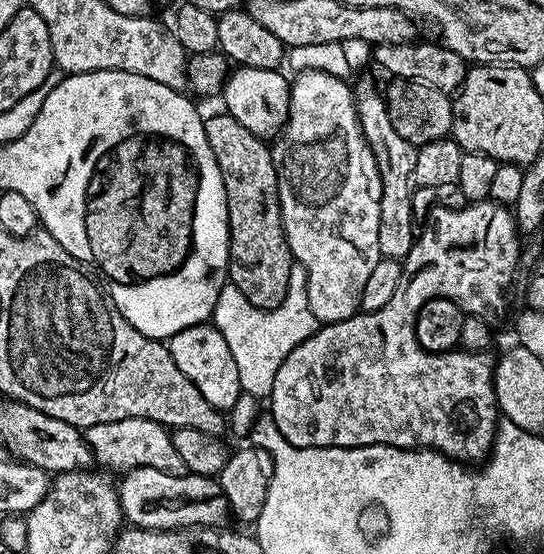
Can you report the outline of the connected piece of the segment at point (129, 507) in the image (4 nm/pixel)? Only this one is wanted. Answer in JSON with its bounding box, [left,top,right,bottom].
[119,467,230,530]

